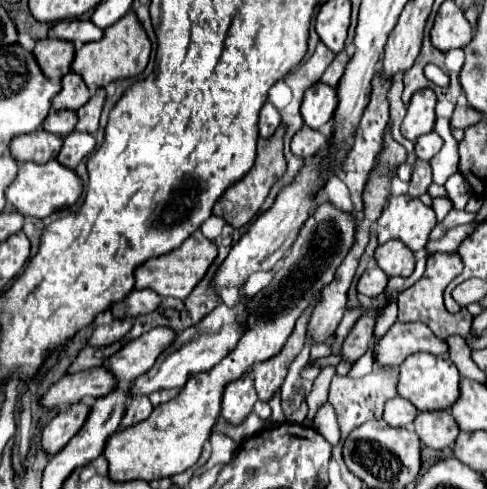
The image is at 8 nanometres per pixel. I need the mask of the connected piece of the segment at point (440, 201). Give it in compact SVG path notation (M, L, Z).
M435 198L435 200L433 200L433 210L435 210L435 214L437 214L437 222L441 222L451 208L453 208L453 206L451 206L451 202L449 202L447 198Z

